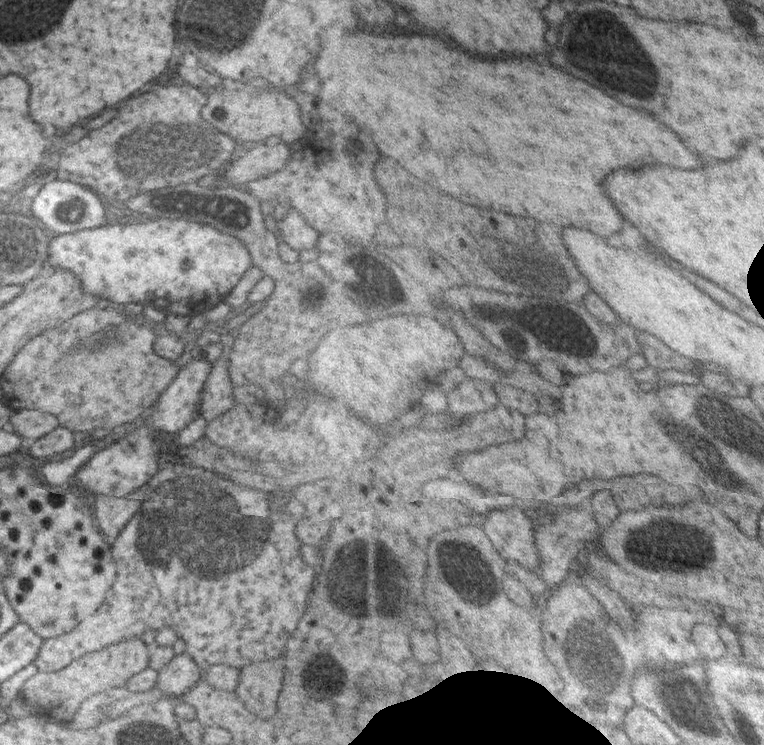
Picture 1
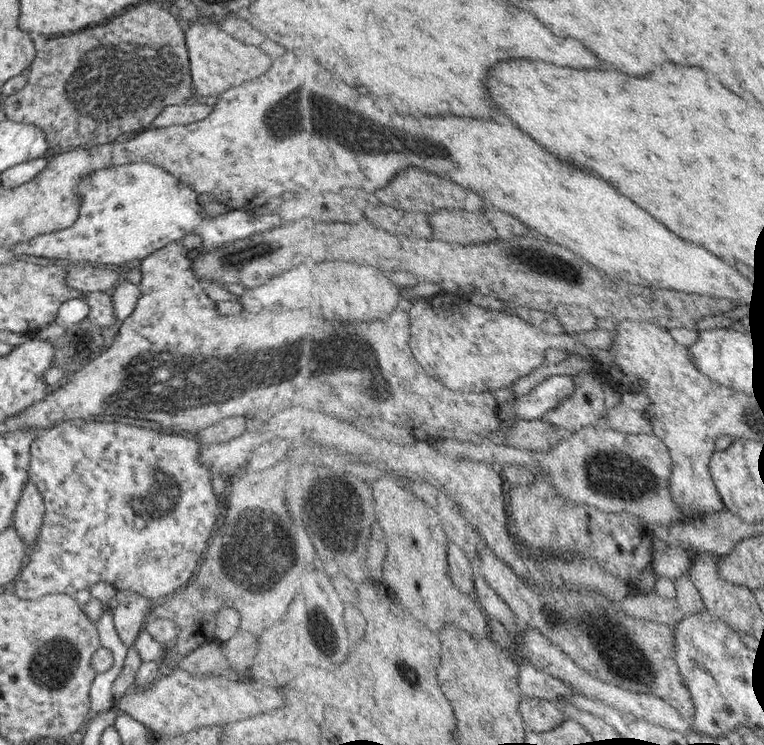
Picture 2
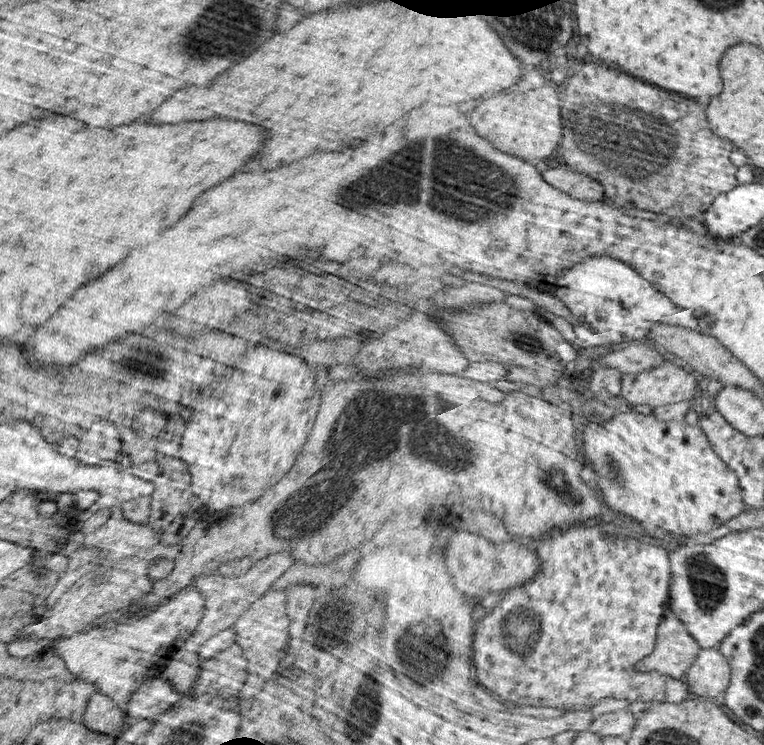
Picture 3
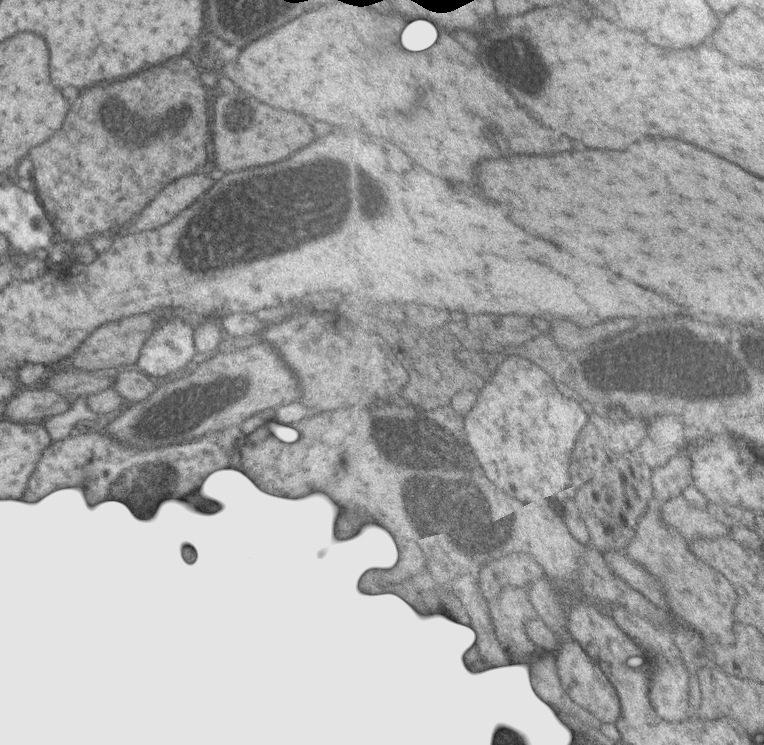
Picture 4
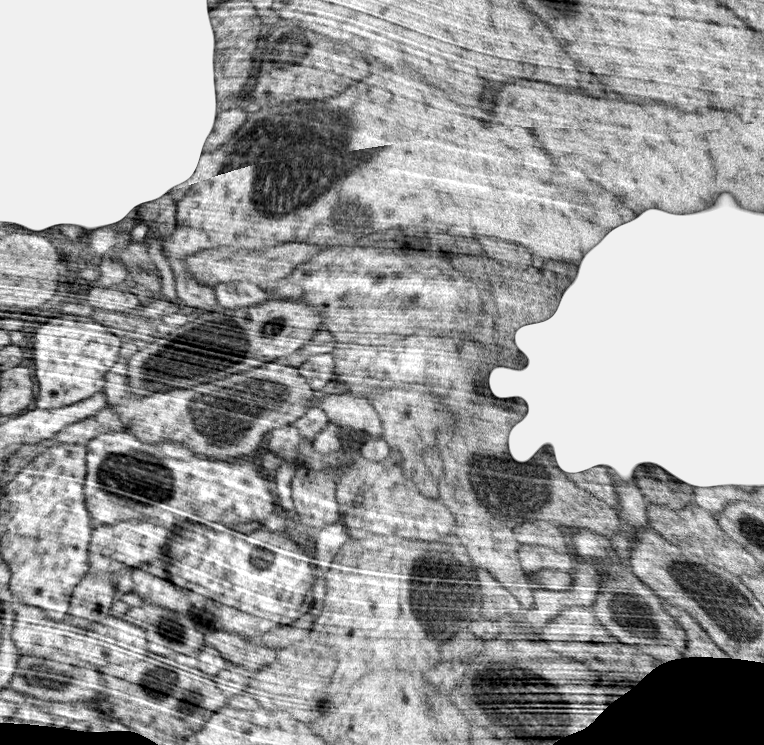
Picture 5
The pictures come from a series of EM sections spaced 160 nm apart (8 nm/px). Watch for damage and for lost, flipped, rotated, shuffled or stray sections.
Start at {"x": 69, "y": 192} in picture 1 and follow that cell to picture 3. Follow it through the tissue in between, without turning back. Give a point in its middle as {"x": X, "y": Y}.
{"x": 734, "y": 212}

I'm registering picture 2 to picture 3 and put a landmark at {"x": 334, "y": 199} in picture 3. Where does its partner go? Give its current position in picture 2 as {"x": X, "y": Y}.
{"x": 389, "y": 144}

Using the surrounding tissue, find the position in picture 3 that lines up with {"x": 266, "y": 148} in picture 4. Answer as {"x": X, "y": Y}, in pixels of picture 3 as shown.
{"x": 508, "y": 144}

